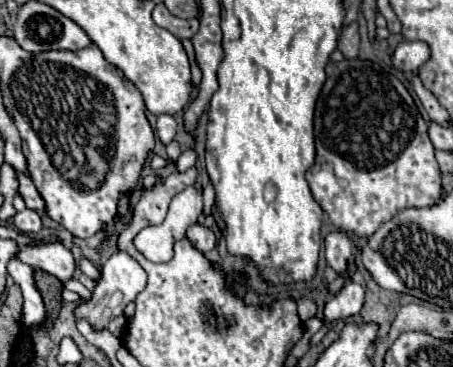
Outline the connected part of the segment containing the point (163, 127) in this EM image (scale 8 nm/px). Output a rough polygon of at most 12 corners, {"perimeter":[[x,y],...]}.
{"perimeter":[[170,115],[158,117],[158,139],[168,145],[176,137],[176,121]]}

